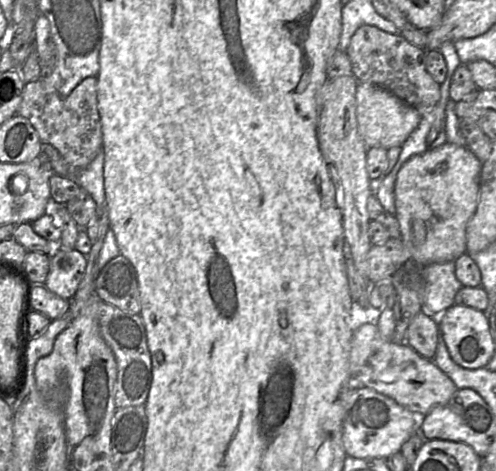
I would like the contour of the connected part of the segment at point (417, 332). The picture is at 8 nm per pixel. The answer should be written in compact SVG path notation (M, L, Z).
M425 309L421 310L409 323L406 344L419 355L433 360L439 338L439 327L434 317Z

